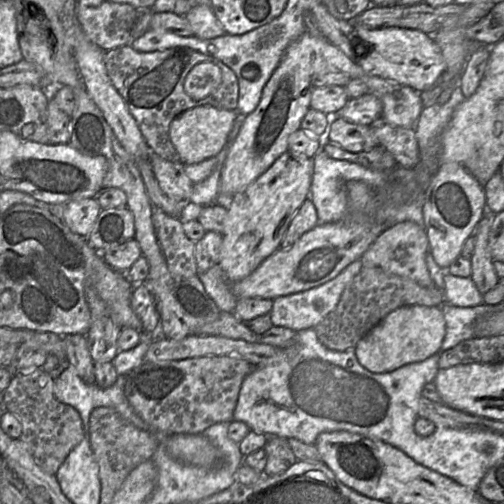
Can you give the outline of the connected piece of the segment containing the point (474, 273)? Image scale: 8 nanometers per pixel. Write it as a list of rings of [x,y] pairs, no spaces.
[[[486,211],[478,221],[473,232],[474,251],[470,258],[471,279],[481,294],[488,292],[498,285],[499,277],[493,267],[488,236],[494,213]]]

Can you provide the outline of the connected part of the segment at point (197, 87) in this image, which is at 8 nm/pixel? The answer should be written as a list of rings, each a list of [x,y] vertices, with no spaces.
[[[209,62],[198,63],[185,78],[184,91],[192,99],[200,100],[214,92],[221,82],[219,67]]]

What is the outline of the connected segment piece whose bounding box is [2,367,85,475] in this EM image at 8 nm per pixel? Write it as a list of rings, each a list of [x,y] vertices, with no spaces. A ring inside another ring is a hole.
[[[42,367],[14,374],[2,394],[2,407],[18,417],[22,424],[22,440],[36,463],[48,474],[56,475],[70,451],[84,438],[83,421],[79,412],[54,396],[54,381]]]

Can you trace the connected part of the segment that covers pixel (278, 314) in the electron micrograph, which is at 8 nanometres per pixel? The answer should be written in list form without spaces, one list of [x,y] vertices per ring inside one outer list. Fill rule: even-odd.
[[[360,259],[353,261],[333,279],[308,290],[279,296],[273,300],[270,317],[274,326],[282,326],[294,331],[314,328],[330,313],[338,304],[342,292],[352,279],[363,268]]]

